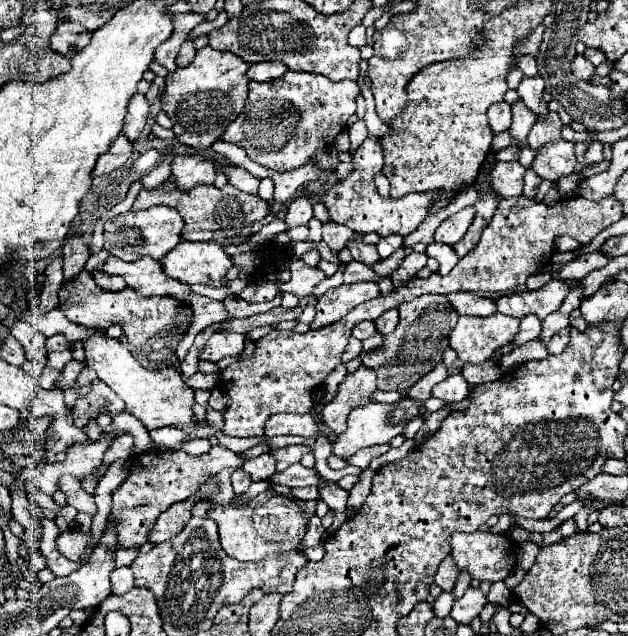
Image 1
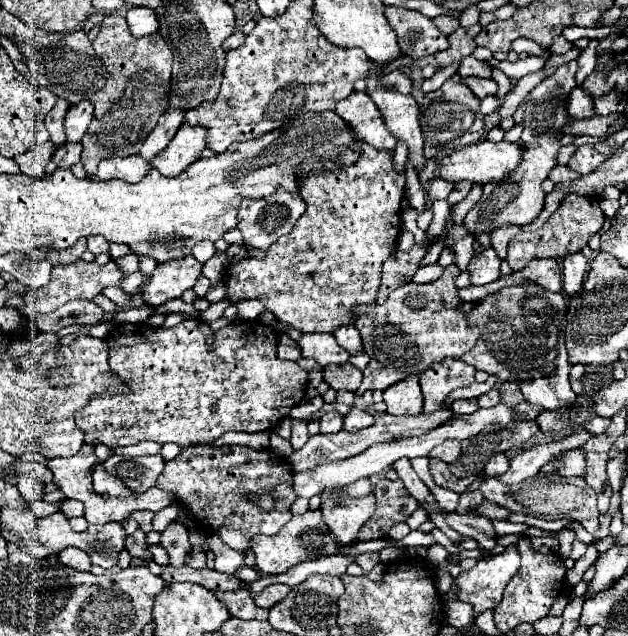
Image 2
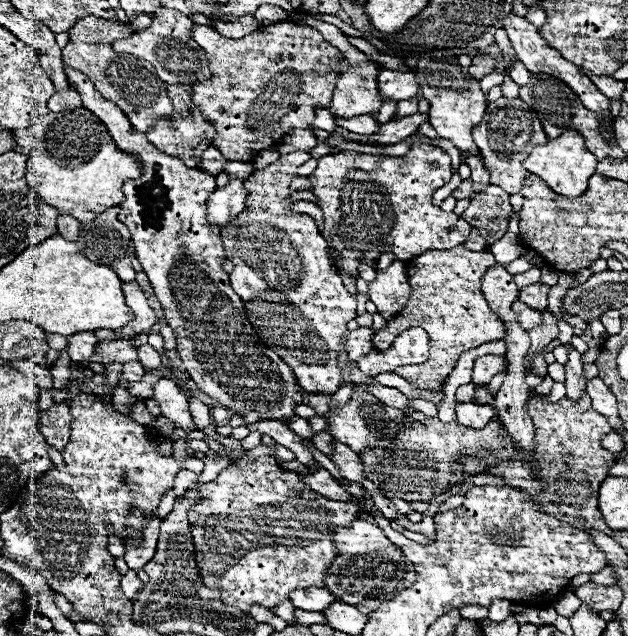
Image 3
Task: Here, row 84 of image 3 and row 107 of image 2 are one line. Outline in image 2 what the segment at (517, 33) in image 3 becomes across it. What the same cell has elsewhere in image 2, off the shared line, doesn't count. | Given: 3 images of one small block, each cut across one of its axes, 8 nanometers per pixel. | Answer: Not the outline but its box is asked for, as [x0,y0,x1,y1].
[568,86,594,118]

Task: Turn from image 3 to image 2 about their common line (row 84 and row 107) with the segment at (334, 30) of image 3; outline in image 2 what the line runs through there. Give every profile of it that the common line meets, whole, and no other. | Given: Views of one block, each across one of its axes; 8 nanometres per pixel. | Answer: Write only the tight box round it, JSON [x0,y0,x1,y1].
[336,92,396,150]

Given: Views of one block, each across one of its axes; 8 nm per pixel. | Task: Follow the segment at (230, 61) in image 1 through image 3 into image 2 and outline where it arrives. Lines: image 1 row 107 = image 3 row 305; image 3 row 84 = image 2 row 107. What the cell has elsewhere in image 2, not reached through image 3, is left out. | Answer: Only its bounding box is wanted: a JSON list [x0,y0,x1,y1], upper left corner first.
[64,100,94,142]

